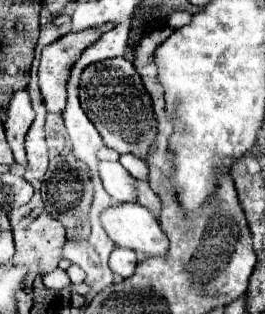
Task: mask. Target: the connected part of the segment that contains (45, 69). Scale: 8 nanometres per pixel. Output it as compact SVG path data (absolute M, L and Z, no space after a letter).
M114 23L68 33L44 47L38 77L48 111L60 113L66 107L66 81L70 79L70 69L74 67L74 61L78 61L82 49L88 49L90 43L94 43L98 35L102 35L106 29L114 29Z

